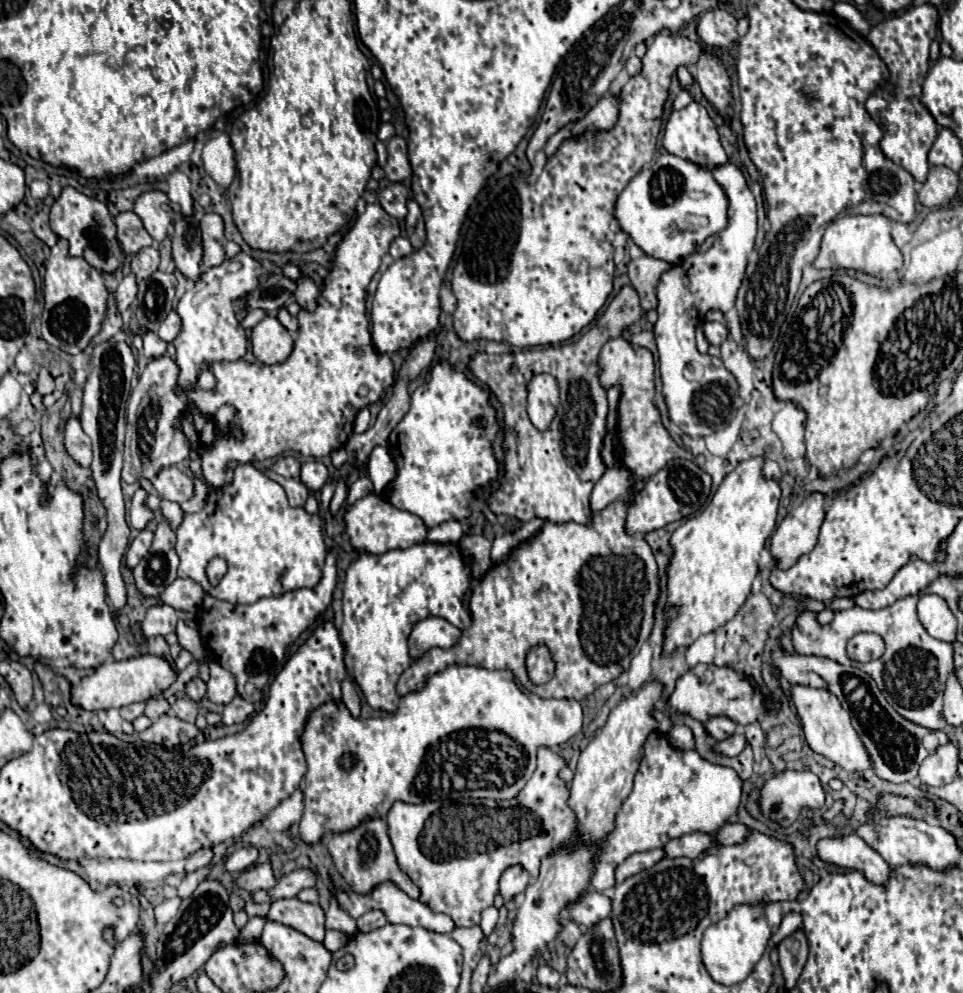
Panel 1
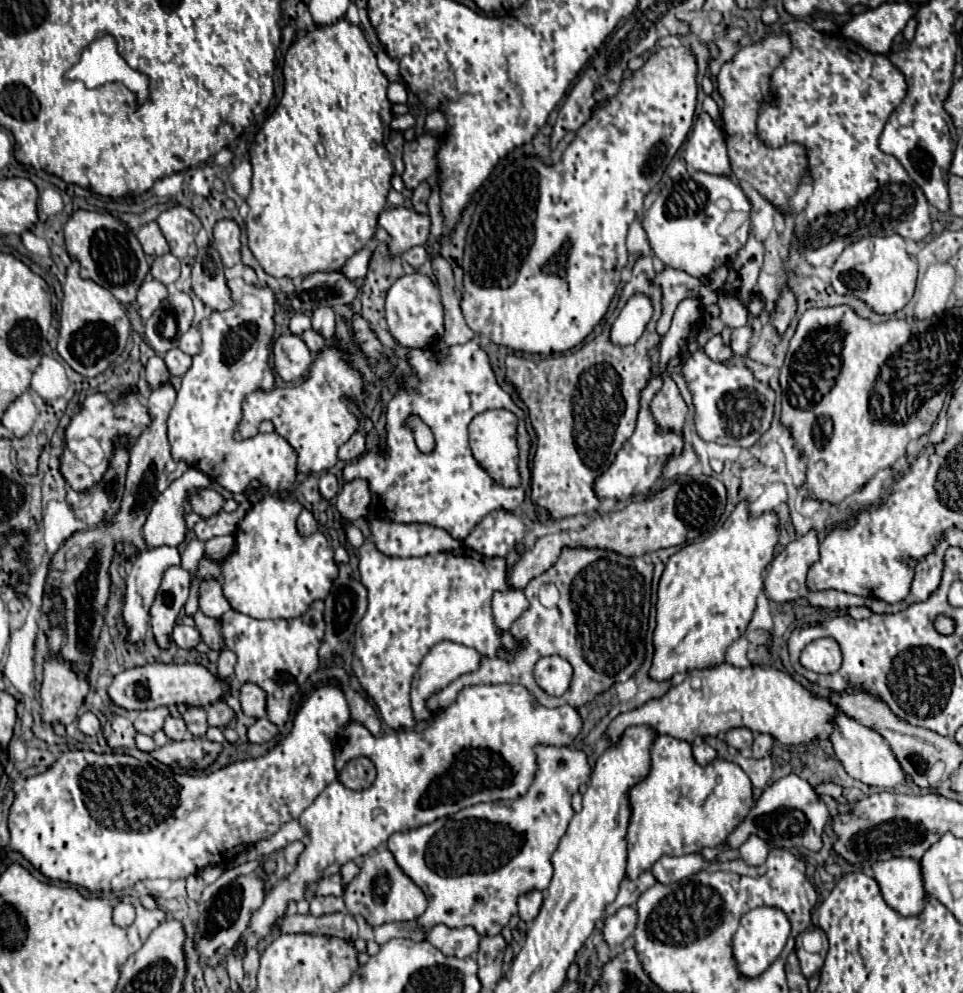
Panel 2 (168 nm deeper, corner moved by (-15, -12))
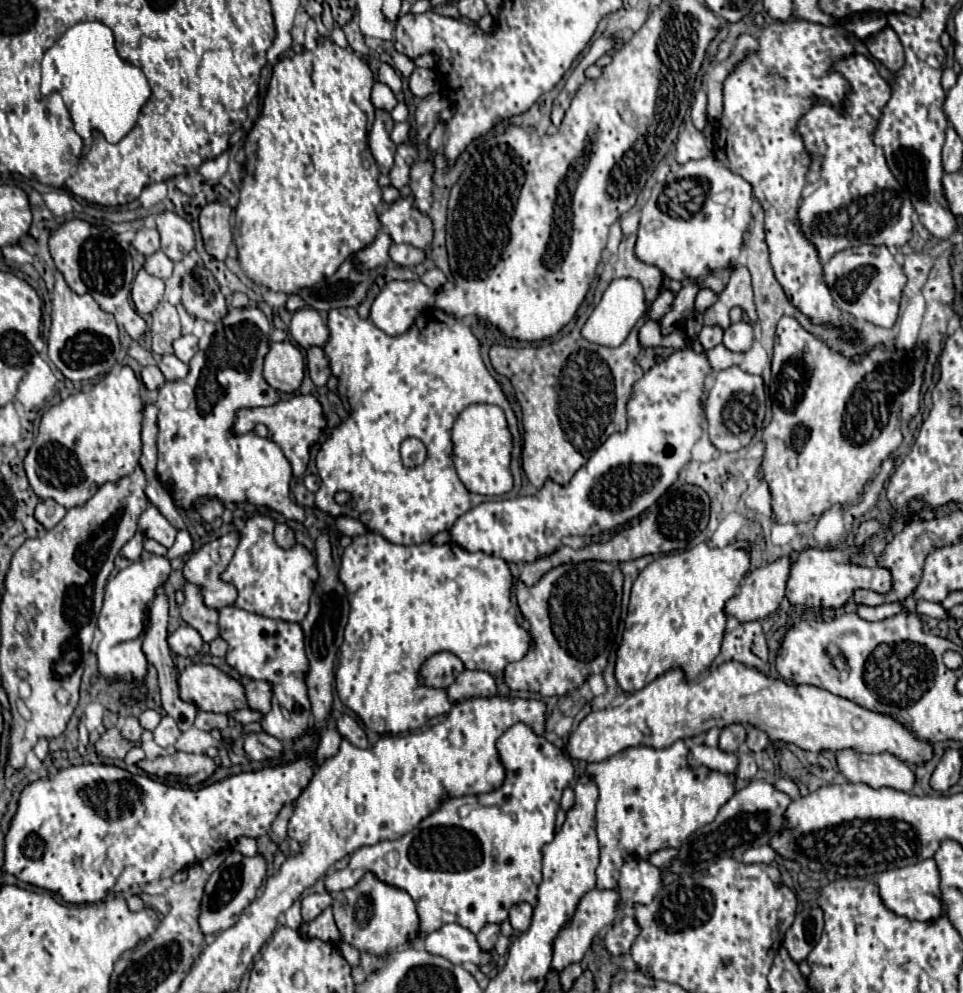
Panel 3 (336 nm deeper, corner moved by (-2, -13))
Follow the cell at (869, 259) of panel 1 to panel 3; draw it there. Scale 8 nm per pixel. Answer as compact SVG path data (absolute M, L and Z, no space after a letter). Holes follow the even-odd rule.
M860 245L836 253L824 265L824 279L836 305L844 313L880 327L892 327L896 323L906 275L884 245Z

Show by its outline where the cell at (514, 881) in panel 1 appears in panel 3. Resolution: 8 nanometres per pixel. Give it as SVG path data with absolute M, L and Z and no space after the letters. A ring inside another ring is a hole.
M518 903L510 909L510 925L524 933L528 927L530 927L530 921L532 921L532 905L530 903Z

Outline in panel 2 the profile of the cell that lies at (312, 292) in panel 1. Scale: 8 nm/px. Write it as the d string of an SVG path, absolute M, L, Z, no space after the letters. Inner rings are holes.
M321 306L313 312L313 330L319 332L323 338L331 338L335 334L335 312L329 306Z

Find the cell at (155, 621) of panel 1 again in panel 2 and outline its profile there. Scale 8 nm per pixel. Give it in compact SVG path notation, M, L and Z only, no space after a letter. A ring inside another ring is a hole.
M175 624L173 632L171 632L171 640L179 646L179 648L195 648L201 642L201 636L197 632L197 628L187 626L187 624Z

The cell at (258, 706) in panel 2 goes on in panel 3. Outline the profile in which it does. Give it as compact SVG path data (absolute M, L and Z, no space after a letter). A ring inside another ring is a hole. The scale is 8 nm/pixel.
M250 681L246 685L246 697L250 709L268 713L272 701L272 685L268 681Z

